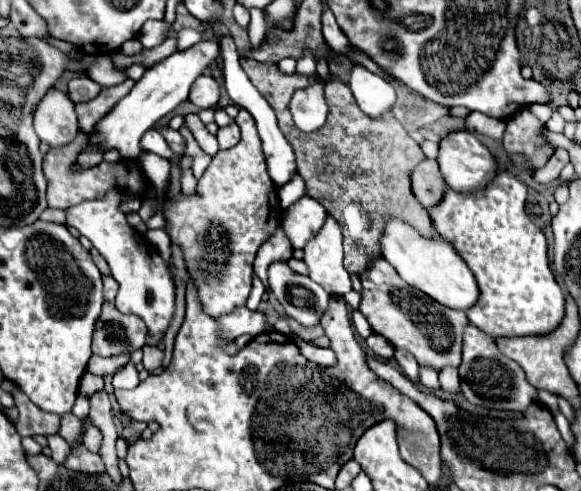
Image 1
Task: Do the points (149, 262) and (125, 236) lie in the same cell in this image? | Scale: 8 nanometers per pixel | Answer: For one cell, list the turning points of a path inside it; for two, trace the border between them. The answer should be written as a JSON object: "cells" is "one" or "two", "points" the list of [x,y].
{"cells":"one","points":[[136,252]]}

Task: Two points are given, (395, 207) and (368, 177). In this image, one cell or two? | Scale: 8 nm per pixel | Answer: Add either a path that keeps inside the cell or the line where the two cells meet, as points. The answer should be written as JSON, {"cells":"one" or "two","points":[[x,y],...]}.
{"cells":"one","points":[[378,196]]}

